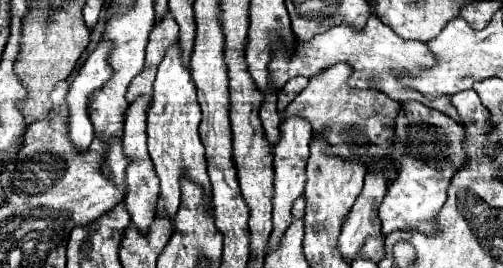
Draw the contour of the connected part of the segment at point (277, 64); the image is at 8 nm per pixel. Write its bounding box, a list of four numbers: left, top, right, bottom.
[270,17,460,121]

